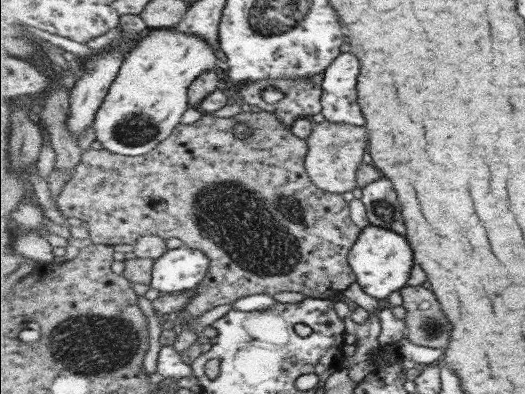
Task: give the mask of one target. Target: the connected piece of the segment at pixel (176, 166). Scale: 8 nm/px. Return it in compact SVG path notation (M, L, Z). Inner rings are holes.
M261 110L259 112L241 112L230 118L219 118L208 113L204 113L201 122L194 124L181 123L174 129L168 139L161 142L152 152L142 156L122 156L110 152L110 150L94 150L89 148L85 151L75 169L75 173L70 180L65 183L62 191L56 198L56 204L61 212L72 219L84 221L86 228L91 234L91 240L95 244L106 244L116 246L126 244L135 246L143 237L157 235L164 240L176 238L182 240L190 248L196 248L204 252L209 257L209 274L206 275L204 282L198 284L195 289L195 296L189 300L185 309L187 320L196 320L202 314L224 306L232 304L240 298L253 296L254 294L278 294L280 292L297 292L306 296L327 300L344 292L357 282L357 276L349 264L349 253L353 251L354 244L361 236L361 230L352 222L350 218L350 204L342 194L326 192L319 189L310 178L308 169L305 167L305 158L309 154L309 141L296 136L287 125L278 120L278 116L270 111ZM237 122L243 122L252 129L250 136L237 139L234 136L234 126Z

